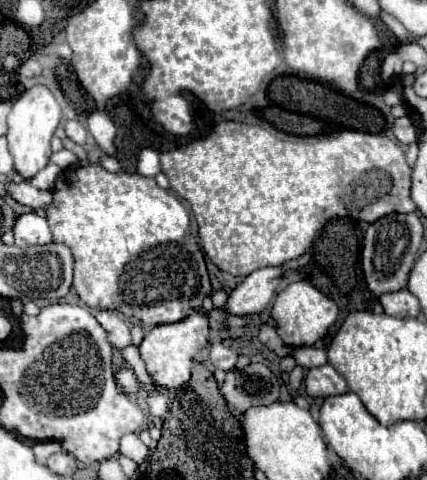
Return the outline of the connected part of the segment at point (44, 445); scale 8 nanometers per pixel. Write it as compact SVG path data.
M41 441L41 443L35 443L33 445L33 451L35 451L37 461L39 463L45 463L51 453L59 453L59 451L63 451L63 447L57 441Z

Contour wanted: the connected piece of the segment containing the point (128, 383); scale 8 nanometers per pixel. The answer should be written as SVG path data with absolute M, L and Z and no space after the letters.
M121 369L119 373L115 373L115 377L117 377L117 381L125 393L133 395L137 391L137 377L131 369Z

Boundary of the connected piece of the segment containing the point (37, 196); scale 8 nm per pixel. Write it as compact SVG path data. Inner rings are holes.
M9 181L9 183L5 183L5 189L13 201L27 205L31 209L41 209L41 207L51 203L51 191L41 191L41 189L33 187L31 183L25 183L25 181L21 181L21 183Z

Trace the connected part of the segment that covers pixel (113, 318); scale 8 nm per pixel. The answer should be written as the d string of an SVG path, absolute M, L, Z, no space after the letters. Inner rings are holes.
M103 309L95 313L95 319L99 321L99 325L107 331L107 339L115 349L123 349L127 345L131 345L131 335L129 335L129 323L125 319L121 319L115 311Z

